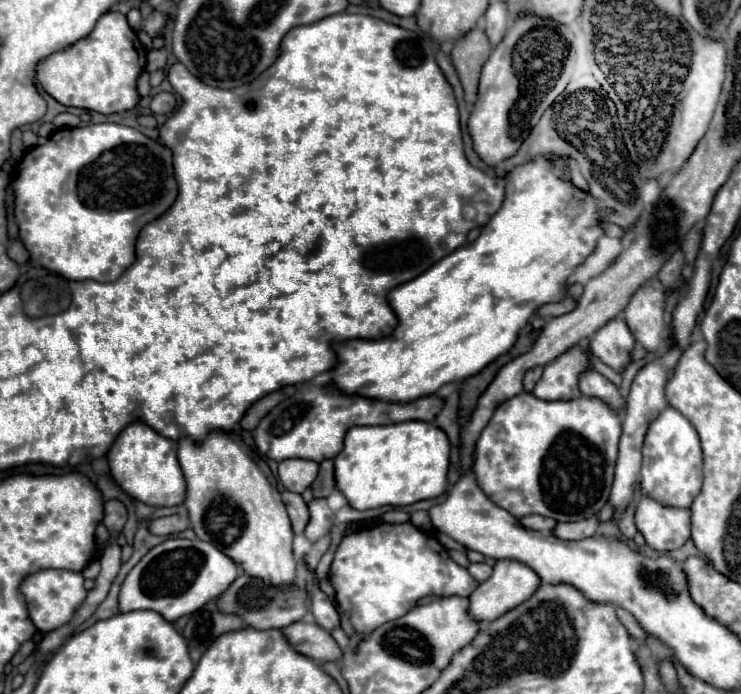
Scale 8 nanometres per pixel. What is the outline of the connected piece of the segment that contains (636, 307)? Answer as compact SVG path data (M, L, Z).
M641 286L629 300L625 312L625 322L633 332L635 340L643 344L645 350L655 352L661 344L663 332L663 304L665 292L653 286Z

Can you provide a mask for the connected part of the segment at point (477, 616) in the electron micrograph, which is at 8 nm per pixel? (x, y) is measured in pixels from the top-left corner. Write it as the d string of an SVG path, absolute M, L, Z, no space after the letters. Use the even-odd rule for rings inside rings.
M499 560L493 568L491 578L481 582L471 592L471 596L469 596L469 616L475 622L497 620L499 616L503 616L503 612L507 612L507 608L515 608L523 600L527 600L527 596L531 596L531 592L535 592L535 588L539 584L541 584L539 576L535 576L535 572L531 572L531 568L527 568L525 564L515 564L515 560Z

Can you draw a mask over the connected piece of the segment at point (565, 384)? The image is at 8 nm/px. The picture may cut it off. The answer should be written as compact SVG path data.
M575 346L553 360L553 364L545 366L543 376L535 384L531 394L541 400L569 400L581 396L575 384L575 380L579 378L579 368L589 368L589 360L585 352Z

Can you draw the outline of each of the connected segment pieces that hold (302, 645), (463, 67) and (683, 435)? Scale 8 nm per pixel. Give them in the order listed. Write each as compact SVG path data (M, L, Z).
M295 622L289 624L287 628L281 630L291 648L307 658L313 658L317 662L333 660L339 662L341 648L335 644L329 632L319 628L317 624L307 624L307 622Z
M477 28L471 30L467 36L463 36L463 40L457 40L451 50L451 60L463 86L467 104L473 104L477 100L475 88L479 84L479 74L489 54L491 44L487 44L487 36Z
M667 406L649 426L643 442L643 468L639 480L641 496L663 506L691 508L703 484L703 450L693 424L675 408Z

